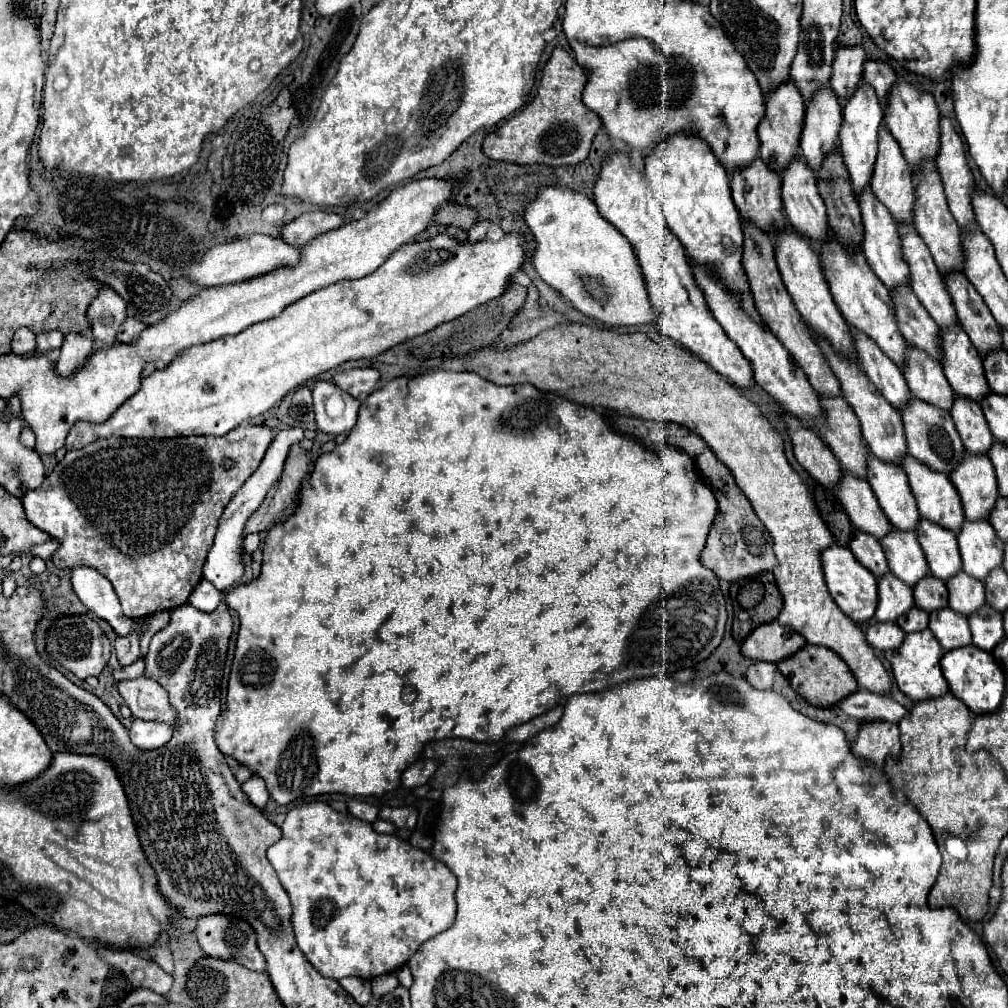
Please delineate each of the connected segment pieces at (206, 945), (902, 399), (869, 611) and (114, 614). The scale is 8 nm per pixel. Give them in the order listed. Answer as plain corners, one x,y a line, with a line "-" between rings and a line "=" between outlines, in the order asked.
208,915
198,919
194,933
198,937
198,943
206,951
206,955
224,959
224,961
238,961
252,971
266,971
266,959
256,945
256,935
248,921
240,917
230,917
230,915
=
850,327
850,331
854,337
854,351
864,373
878,387
878,391
892,403
892,407
906,407
910,389
906,387
900,367
890,363
890,357
886,357
870,337
866,337
860,331
854,331
854,327
=
832,543
830,547
826,547
822,551
822,569
824,569
824,577
826,577
826,585
828,591
832,595
832,599
836,601
836,605
856,623
864,623
868,619
874,617
876,611
876,601
878,601
878,585
876,585
876,577
858,563
858,559
852,555
852,551
846,545
838,545
=
76,567
72,569
70,579
78,599
100,619
108,621
108,625
116,631
116,635
126,637
130,635
130,631
136,629
134,619
122,613
116,591
112,589
112,583
104,575
100,575
90,567

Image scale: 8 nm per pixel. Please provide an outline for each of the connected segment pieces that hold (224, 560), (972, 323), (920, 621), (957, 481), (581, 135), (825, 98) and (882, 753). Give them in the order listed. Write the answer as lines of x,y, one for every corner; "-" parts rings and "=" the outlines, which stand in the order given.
294,427
294,429
286,429
286,431
280,431
276,435
276,439
272,441
270,449
266,451
266,457
262,459
260,467
250,475
250,479
238,489
238,493
230,499
230,503
226,505
222,517
220,517
220,523
218,523
218,531
216,531
216,537
214,537
214,545
206,557
206,563
204,563
204,579
210,581
216,589
220,591
226,591
226,589
232,589
240,577
244,575
244,561
242,561
242,535
244,535
244,529
246,529
246,521
248,517
260,507
260,503
264,501
268,489
278,481
278,475
282,473
282,467
284,467
284,459
288,455
288,449
290,445
298,443
300,439
304,439
304,429
300,427
=
950,271
944,277
946,291
950,293
952,305
956,309
956,317
962,329
970,335
974,347
984,355
986,351
1002,347
1000,327
994,323
990,311
986,311
986,303
982,303
978,291
974,291
972,283
960,271
=
912,607
906,615
900,615
896,621
904,633
912,633
912,631
922,631
928,627
928,613
920,611
918,607
=
964,451
958,465
950,471
950,481
962,499
966,519
988,519
998,499
996,475
990,459
982,453
=
556,47
542,69
542,79
532,103
522,111
506,119
496,131
488,133
482,151
486,157
504,163
544,163
544,165
574,165
586,159
592,139
598,131
600,117
582,103
582,91
586,85
584,69
574,61
574,57
=
820,87
806,103
800,133
800,151
808,165
818,171
824,155
838,145
842,105
830,87
=
862,721
850,747
854,755
882,769
888,755
900,755
900,729
888,721

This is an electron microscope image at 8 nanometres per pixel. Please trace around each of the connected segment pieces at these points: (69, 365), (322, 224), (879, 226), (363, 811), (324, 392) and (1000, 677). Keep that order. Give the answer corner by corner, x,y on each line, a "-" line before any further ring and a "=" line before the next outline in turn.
70,333
64,339
60,349
60,359
56,361
56,371
60,375
70,375
76,367
80,367
92,351
92,341
86,335
=
312,211
312,213
302,213
294,221
286,223
280,231
280,237
290,243
292,247
302,247
310,239
314,239
320,233
326,233
330,229
340,227
348,219
336,213
326,213
326,211
=
868,185
862,195
858,197
860,201
860,211
862,211
862,225
864,225
864,239
862,239
862,249
864,255
870,263
870,267
874,269
874,273
882,279
882,283
886,283
886,287
892,291
896,287
908,285
910,277
908,277
908,267
906,261
902,261
900,255
900,239
898,239
898,227
890,215
890,211
874,197
872,187
=
354,799
348,803
348,809
354,817
362,819
362,821
368,821
368,823
374,823
378,819
378,807
372,805
372,803
366,803
362,799
=
322,379
314,383
312,399
314,399
318,431
332,435
342,435
352,431
352,427
356,425
360,401
346,395
346,391
336,387
332,381
322,381
=
974,645
958,647
954,651
946,651
940,659
940,667
944,671
944,677
950,685
950,691
964,701
976,715
982,713
992,713
1000,707
1002,697
1004,697
1004,687
1006,687
1006,675
1004,669
996,663
992,653
982,651

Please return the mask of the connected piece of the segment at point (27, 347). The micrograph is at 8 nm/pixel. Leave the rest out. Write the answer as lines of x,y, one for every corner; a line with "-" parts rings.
28,327
18,329
12,339
12,351
18,355
28,355
34,349
36,349
36,335

